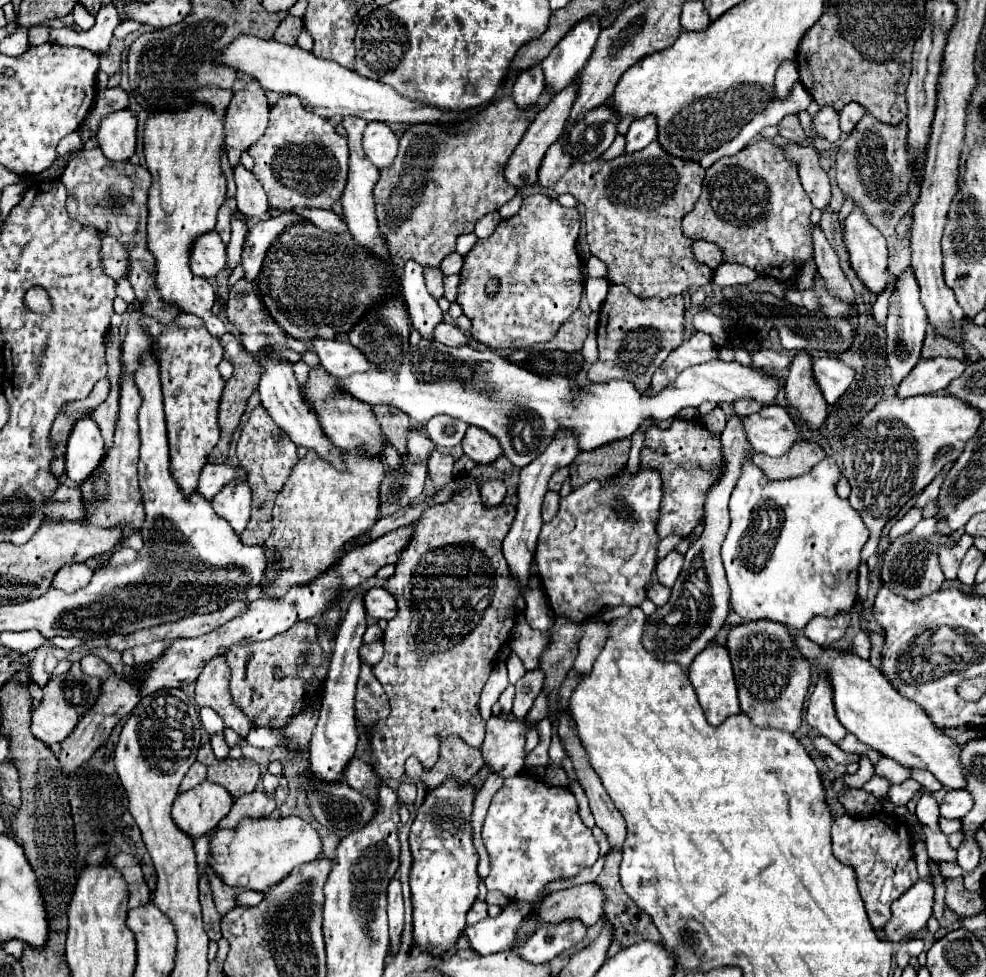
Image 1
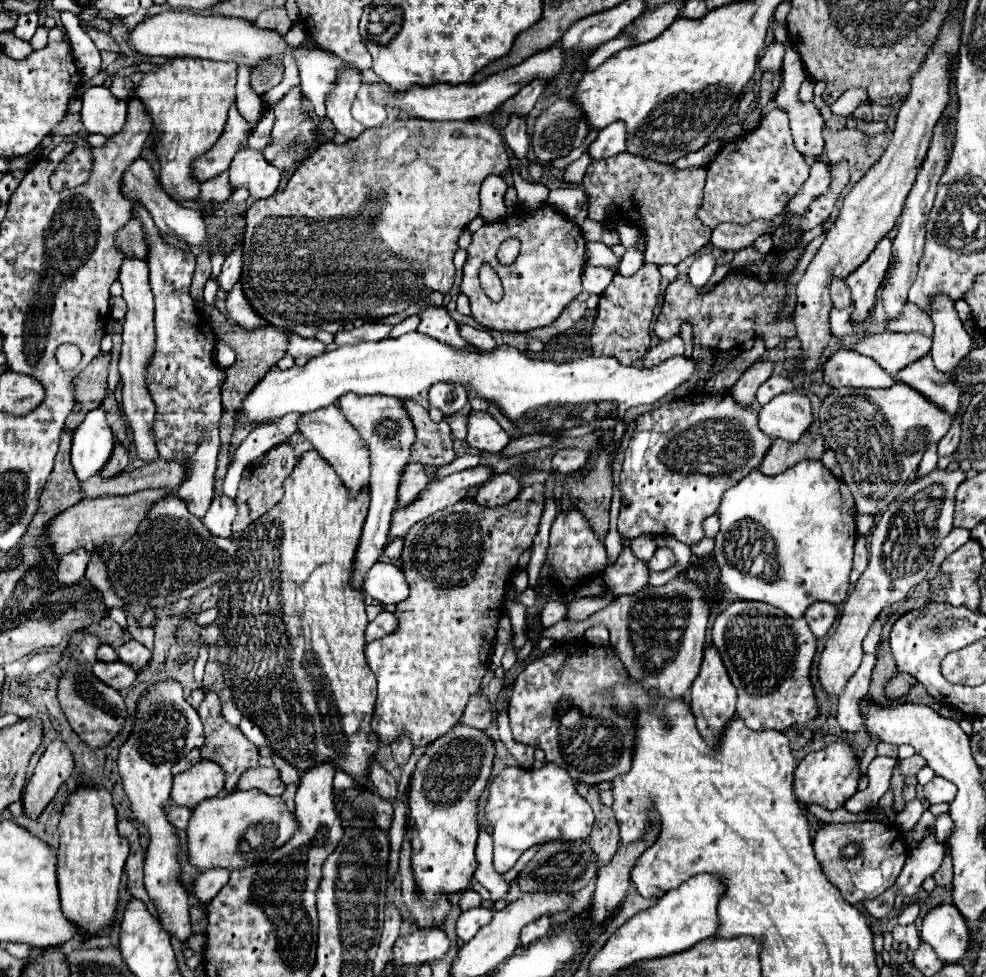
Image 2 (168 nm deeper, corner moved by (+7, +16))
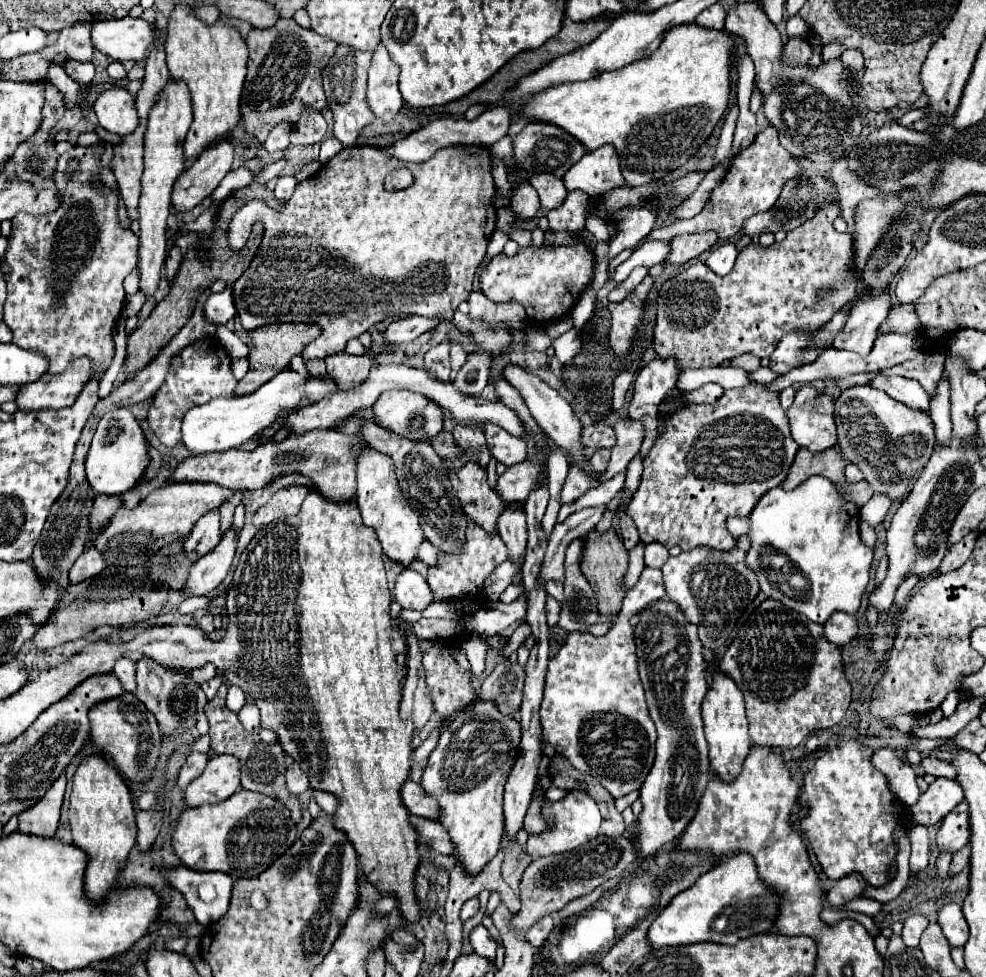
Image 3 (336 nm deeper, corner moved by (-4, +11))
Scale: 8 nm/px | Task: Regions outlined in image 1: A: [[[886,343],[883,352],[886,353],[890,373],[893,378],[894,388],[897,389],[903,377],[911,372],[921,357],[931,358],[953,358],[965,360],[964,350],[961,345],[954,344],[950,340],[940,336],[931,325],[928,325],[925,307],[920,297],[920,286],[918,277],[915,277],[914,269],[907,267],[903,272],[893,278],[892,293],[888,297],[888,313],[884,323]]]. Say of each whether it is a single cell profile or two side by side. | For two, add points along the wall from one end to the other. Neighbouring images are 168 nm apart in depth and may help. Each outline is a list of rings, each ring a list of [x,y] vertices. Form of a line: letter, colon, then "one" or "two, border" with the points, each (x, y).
A: two, border (928, 325), (920, 349), (922, 356)

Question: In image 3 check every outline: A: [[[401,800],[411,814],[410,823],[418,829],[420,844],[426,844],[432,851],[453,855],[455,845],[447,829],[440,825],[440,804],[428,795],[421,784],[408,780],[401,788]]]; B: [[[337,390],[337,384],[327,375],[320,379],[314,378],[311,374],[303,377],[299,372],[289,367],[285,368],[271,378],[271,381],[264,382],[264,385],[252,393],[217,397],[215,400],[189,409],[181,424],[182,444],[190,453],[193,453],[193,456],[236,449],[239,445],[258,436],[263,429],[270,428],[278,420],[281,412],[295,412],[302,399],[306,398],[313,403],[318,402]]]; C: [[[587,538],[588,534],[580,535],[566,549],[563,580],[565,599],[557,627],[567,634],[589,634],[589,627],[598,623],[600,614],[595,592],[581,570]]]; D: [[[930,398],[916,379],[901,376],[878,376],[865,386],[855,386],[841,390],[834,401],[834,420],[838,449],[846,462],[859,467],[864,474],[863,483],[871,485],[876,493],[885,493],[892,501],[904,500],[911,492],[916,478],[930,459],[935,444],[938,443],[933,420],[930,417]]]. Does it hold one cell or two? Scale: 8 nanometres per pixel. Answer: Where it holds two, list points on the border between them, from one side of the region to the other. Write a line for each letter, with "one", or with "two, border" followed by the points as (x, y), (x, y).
A: two, border (411, 814), (425, 818), (439, 822)
B: one
C: one
D: two, border (869, 386), (875, 386), (884, 390), (906, 406), (929, 414)

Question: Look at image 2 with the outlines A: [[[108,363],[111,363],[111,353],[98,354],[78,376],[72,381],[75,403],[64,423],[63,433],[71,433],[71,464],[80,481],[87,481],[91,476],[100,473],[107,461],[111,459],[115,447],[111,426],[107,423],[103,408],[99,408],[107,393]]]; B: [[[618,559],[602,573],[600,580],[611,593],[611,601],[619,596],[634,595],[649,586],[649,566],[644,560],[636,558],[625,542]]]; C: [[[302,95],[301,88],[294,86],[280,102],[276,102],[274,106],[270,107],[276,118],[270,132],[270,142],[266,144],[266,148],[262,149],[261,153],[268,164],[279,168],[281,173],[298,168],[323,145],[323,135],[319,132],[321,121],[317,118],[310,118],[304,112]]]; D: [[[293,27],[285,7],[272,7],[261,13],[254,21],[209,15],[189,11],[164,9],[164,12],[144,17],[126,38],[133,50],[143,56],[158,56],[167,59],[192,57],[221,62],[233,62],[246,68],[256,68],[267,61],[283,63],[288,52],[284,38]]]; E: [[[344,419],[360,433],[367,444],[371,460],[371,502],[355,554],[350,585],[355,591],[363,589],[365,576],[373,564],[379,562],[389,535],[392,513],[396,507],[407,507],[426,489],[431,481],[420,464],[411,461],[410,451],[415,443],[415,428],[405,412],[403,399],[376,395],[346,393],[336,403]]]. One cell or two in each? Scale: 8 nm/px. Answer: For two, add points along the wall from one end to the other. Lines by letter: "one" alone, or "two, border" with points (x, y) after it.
A: two, border (98, 408), (90, 410), (72, 433)
B: one
C: one
D: two, border (253, 21), (256, 26), (276, 29), (283, 35)
E: two, border (411, 461), (404, 467), (396, 490), (396, 503), (399, 506)

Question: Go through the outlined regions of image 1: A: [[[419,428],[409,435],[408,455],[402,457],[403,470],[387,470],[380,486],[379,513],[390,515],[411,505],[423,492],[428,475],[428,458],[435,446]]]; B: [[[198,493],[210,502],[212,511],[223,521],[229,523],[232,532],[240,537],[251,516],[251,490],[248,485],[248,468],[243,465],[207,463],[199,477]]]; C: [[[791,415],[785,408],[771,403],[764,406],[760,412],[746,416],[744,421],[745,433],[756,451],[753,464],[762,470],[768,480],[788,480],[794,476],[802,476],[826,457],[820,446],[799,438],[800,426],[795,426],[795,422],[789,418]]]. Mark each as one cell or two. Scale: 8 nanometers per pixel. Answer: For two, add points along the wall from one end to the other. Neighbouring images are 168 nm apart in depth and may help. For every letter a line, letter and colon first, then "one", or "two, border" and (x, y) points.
A: one
B: two, border (247, 481), (230, 481), (208, 501)
C: two, border (799, 438), (790, 450), (783, 455), (771, 456), (767, 453), (756, 453)

